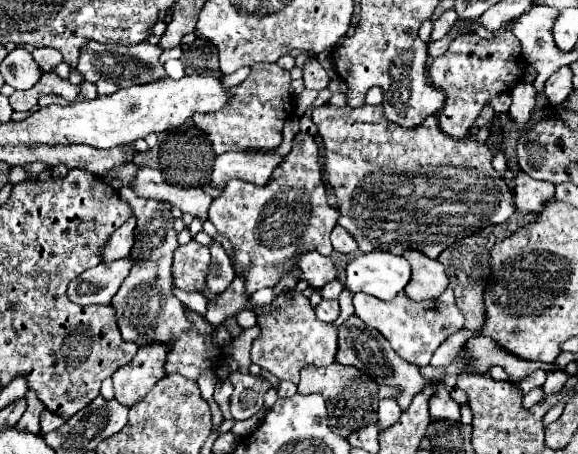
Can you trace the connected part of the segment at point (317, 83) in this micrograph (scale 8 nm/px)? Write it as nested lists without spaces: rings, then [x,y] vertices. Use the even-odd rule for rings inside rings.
[[[311,58],[303,68],[303,84],[305,84],[305,88],[317,90],[317,92],[327,88],[327,84],[329,84],[329,76],[327,76],[325,68],[315,58]]]

